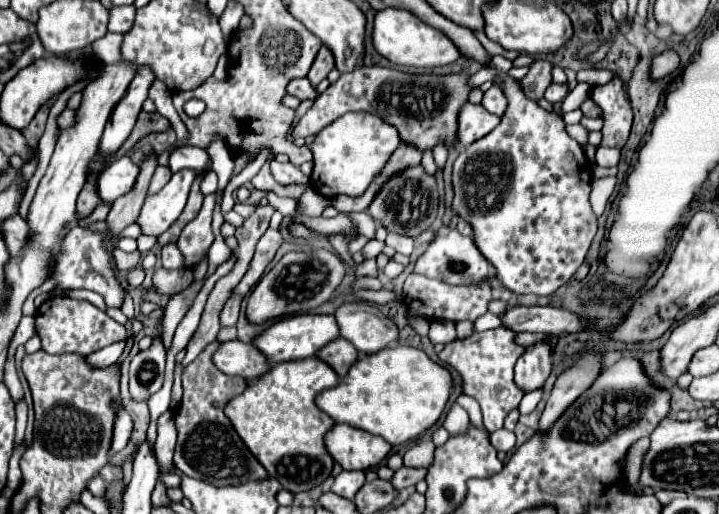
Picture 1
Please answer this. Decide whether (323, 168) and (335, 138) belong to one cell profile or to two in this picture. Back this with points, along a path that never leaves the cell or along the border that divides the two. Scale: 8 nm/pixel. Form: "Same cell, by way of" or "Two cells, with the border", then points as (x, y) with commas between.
Same cell, by way of (326, 154)

